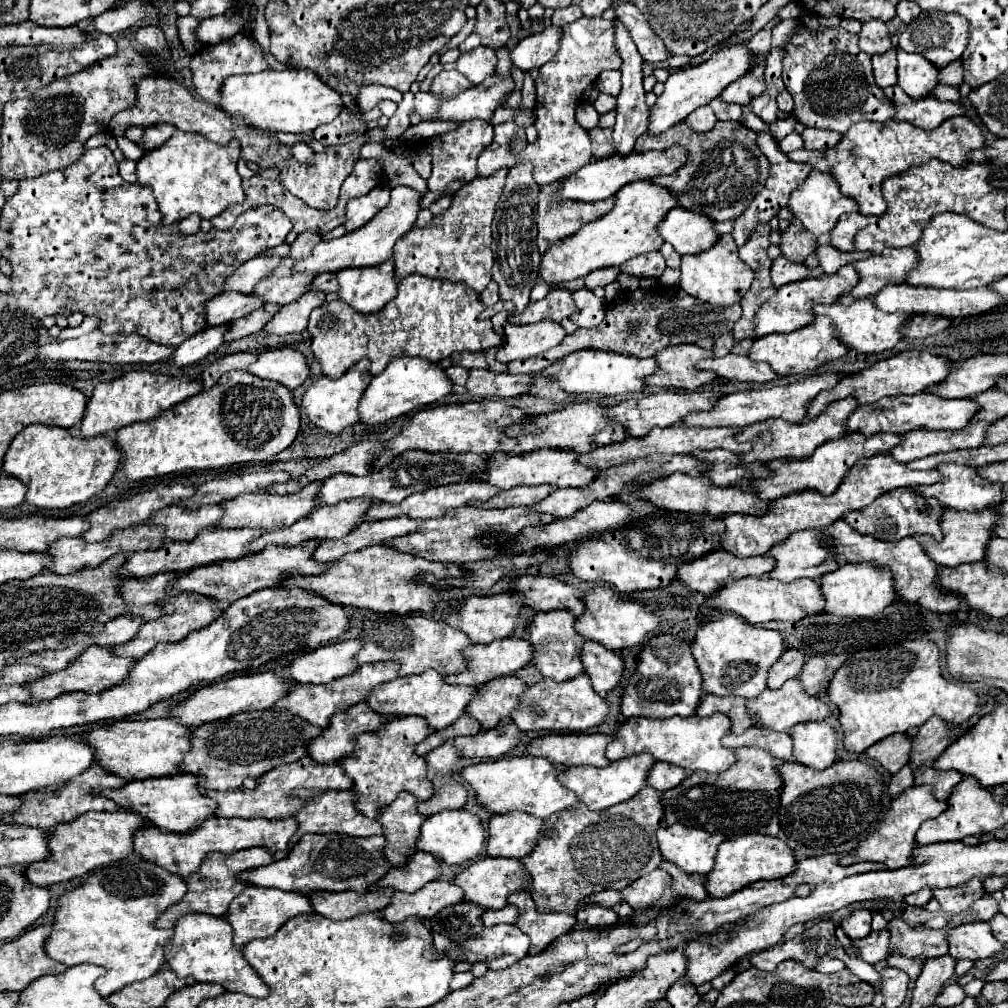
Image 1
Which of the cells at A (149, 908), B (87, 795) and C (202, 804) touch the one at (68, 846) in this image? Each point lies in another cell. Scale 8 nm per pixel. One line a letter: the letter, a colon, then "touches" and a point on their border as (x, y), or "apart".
A: touches (101, 867)
B: touches (84, 813)
C: touches (138, 813)

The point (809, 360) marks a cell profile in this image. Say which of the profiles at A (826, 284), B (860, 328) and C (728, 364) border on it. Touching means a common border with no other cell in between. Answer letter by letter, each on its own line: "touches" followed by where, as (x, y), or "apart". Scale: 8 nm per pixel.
A: touches (785, 332)
B: touches (835, 334)
C: touches (765, 362)

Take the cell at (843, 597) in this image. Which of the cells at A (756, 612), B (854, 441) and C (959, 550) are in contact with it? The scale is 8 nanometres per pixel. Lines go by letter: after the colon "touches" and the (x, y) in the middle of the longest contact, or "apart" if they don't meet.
A: touches (823, 595)
B: apart
C: apart

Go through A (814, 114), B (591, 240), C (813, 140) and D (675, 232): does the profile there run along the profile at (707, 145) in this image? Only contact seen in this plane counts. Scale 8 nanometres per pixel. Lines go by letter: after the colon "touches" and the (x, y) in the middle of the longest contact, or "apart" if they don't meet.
A: apart
B: touches (665, 189)
C: apart
D: touches (696, 213)

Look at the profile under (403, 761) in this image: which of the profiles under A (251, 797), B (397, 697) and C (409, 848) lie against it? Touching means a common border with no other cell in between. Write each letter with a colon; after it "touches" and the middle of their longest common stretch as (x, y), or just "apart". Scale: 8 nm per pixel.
A: touches (347, 773)
B: touches (421, 717)
C: touches (398, 797)

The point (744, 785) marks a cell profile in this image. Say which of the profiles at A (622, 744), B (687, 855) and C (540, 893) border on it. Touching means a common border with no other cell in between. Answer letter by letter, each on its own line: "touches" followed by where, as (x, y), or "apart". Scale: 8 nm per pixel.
A: touches (717, 771)
B: touches (698, 828)
C: touches (663, 809)

